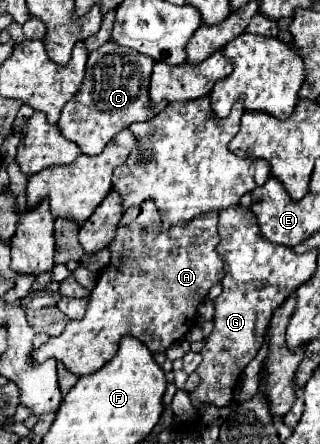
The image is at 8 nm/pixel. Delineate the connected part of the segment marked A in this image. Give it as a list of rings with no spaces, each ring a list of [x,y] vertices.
[[[146,200],[136,208],[128,208],[116,226],[114,240],[108,244],[112,258],[110,264],[100,272],[98,282],[88,298],[86,316],[82,320],[70,320],[68,328],[60,336],[50,338],[44,346],[36,348],[32,354],[34,360],[44,362],[48,358],[56,358],[62,360],[64,366],[76,376],[84,376],[102,368],[116,354],[118,342],[126,334],[142,340],[152,352],[166,350],[172,342],[186,336],[194,324],[200,302],[208,296],[208,290],[224,278],[224,262],[216,252],[218,242],[218,212],[214,210],[196,216],[182,226],[172,226],[166,230],[162,228],[160,210],[152,200]]]

